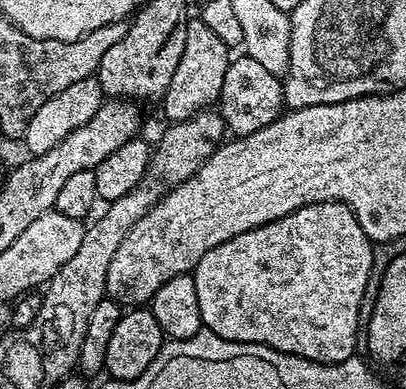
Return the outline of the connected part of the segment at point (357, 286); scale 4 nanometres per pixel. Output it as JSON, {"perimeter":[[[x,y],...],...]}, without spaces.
{"perimeter":[[[339,200],[302,206],[290,214],[286,214],[286,218],[278,218],[274,222],[263,224],[254,230],[246,230],[246,234],[238,234],[238,238],[230,238],[230,242],[222,242],[218,246],[214,246],[214,250],[202,254],[202,262],[198,262],[198,266],[191,273],[194,278],[194,286],[198,286],[198,310],[202,310],[204,328],[230,342],[261,344],[267,348],[273,348],[298,358],[313,360],[319,364],[337,364],[353,359],[357,355],[355,335],[358,329],[358,310],[365,307],[364,295],[368,292],[368,279],[372,276],[372,251],[374,251],[374,245],[366,238],[362,226],[358,226],[358,218],[354,218],[351,210]]]}

